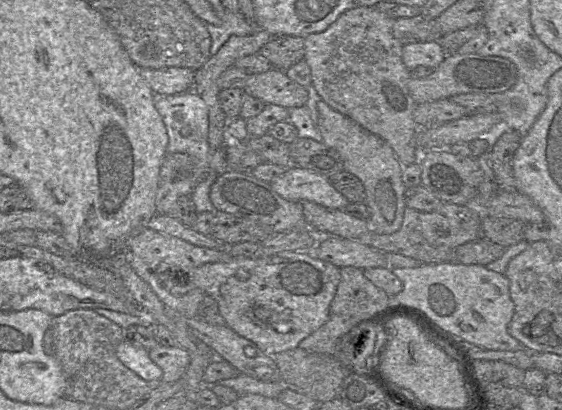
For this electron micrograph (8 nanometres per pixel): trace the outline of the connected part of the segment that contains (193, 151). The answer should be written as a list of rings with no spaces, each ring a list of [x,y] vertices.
[[[192,89],[167,96],[156,96],[154,106],[160,114],[168,134],[167,153],[185,153],[206,160],[208,144],[208,108],[203,99]]]

